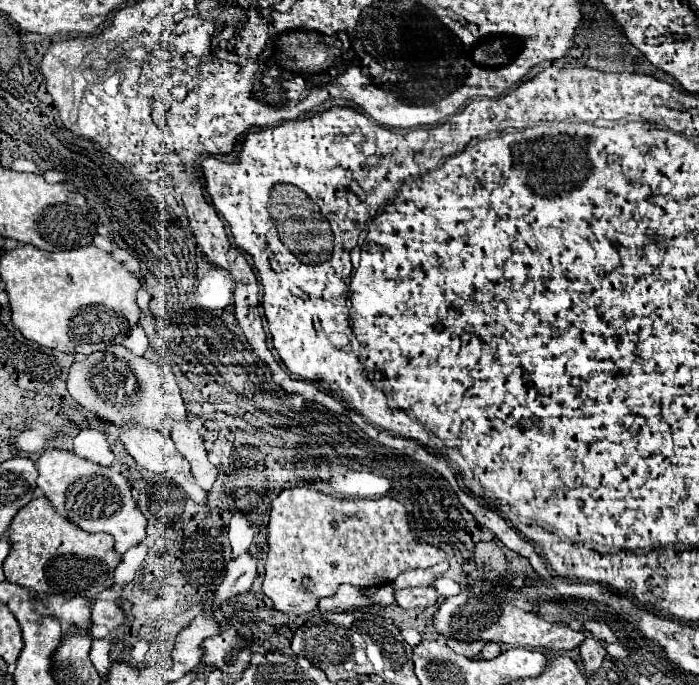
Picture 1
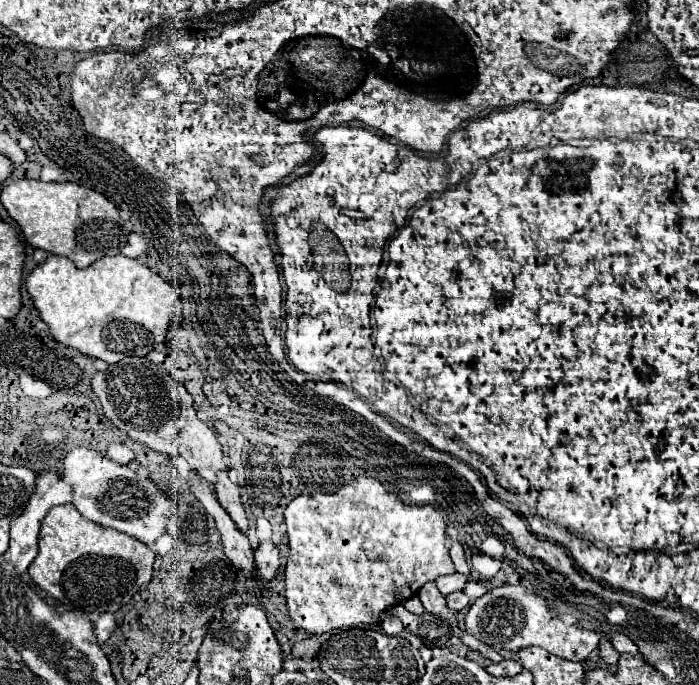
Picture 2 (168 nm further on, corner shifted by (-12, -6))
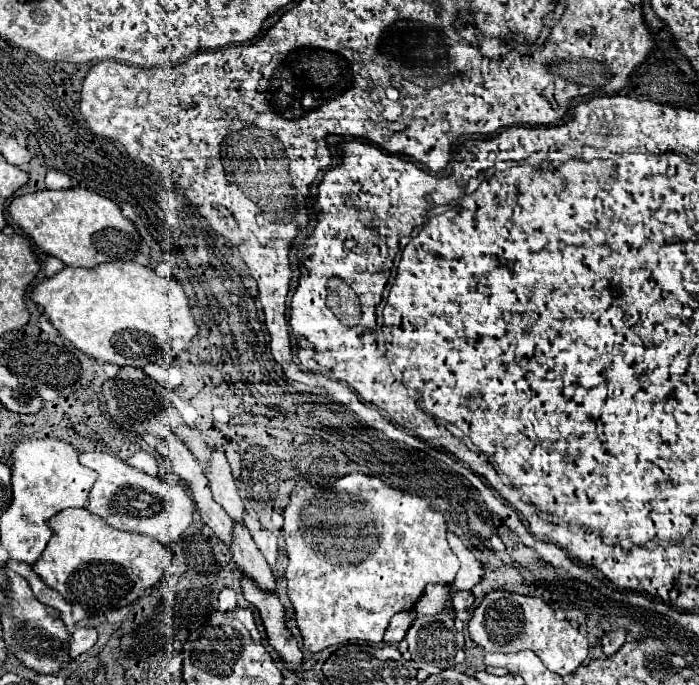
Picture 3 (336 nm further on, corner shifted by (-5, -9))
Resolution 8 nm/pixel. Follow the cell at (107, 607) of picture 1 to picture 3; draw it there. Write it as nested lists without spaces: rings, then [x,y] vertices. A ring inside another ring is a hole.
[[[77,627],[69,641],[69,657],[79,657],[81,653],[89,651],[97,641],[97,631],[93,627]]]

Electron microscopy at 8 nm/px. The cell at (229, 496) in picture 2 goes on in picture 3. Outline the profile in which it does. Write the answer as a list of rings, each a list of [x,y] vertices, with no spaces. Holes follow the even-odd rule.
[[[235,523],[235,537],[233,537],[233,547],[231,547],[233,561],[237,563],[239,571],[251,579],[261,591],[277,593],[277,583],[271,573],[271,567],[267,565],[265,557],[261,555],[259,547],[249,535],[247,527],[241,527],[241,523]]]

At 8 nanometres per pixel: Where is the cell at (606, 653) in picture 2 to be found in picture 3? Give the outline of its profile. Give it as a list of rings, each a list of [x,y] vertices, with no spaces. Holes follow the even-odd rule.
[[[617,629],[617,631],[611,631],[607,633],[601,643],[603,643],[603,653],[609,657],[613,653],[617,653],[621,649],[621,645],[625,643],[625,637],[627,637],[627,631],[625,629]]]

